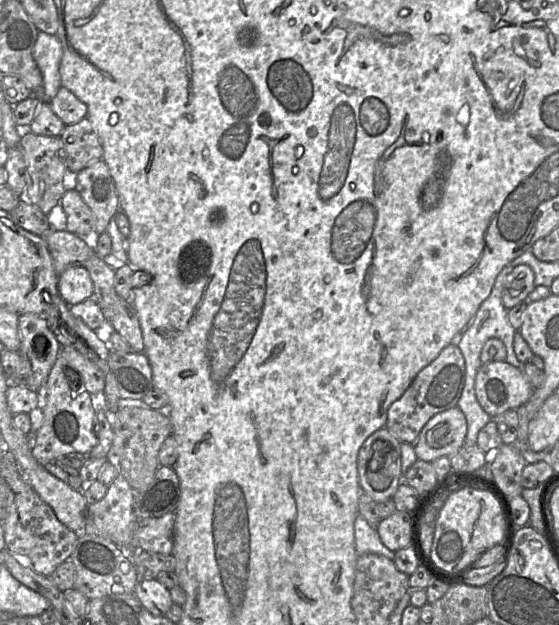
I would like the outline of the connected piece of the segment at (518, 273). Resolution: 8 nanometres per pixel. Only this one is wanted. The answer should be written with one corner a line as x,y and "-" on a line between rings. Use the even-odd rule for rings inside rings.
525,264
516,266
507,275
502,289
502,303
506,309
509,310
526,299
536,287
534,278
532,268

